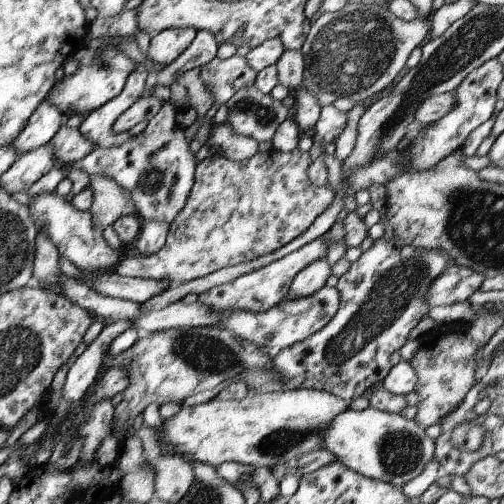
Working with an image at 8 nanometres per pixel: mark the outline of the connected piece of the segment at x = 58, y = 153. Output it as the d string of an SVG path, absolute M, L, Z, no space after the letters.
M61 126L57 130L57 134L49 140L49 146L53 150L55 162L59 164L69 164L69 162L73 164L95 150L95 144L89 142L85 136L81 136L77 128L67 128L67 126Z

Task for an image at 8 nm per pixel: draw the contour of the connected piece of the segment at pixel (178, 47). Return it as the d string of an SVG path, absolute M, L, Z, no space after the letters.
M169 28L159 34L155 34L149 42L149 58L151 62L159 62L161 66L167 66L175 62L193 42L193 38L199 32L195 28Z

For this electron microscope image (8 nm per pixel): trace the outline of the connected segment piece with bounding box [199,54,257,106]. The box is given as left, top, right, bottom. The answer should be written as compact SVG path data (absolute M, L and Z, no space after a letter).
M231 56L227 60L217 60L213 58L211 62L207 62L201 72L199 78L203 80L203 84L211 90L215 104L225 104L231 100L231 96L239 90L239 88L247 88L255 84L257 72L247 64L247 60L243 56Z

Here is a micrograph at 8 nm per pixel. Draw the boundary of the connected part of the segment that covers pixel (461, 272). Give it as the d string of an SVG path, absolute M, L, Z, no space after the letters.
M449 264L445 272L441 272L433 284L429 284L429 290L425 290L423 300L427 302L429 310L433 306L449 306L457 302L465 302L475 290L479 290L479 284L483 282L483 276L461 266Z

